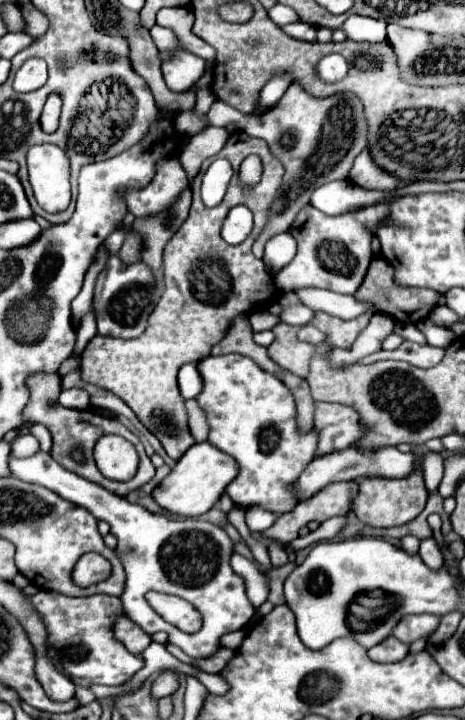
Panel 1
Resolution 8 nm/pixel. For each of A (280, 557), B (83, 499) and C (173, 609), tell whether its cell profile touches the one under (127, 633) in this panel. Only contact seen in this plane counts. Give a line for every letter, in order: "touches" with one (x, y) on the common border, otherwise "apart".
A: apart
B: touches (136, 622)
C: apart

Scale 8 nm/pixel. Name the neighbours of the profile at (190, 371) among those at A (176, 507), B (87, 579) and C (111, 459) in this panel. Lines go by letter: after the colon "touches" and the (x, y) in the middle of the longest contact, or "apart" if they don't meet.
A: apart
B: apart
C: apart

